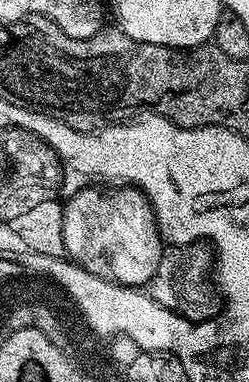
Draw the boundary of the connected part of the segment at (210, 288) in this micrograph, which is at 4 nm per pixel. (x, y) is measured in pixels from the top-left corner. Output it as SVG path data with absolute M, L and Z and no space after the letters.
M209 242L167 244L163 248L156 272L146 284L146 293L162 308L184 317L190 323L202 323L213 319L222 309L214 278L215 269L216 255Z

